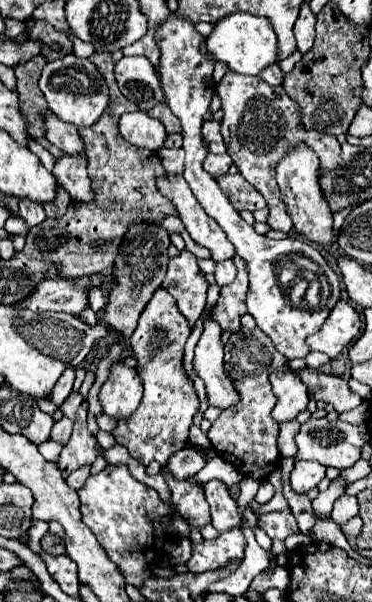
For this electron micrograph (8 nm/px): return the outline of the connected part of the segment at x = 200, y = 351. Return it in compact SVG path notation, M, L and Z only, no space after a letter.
M207 319L203 335L195 347L195 371L205 381L207 403L221 411L231 409L239 403L239 393L233 389L233 381L225 373L223 361L223 343L221 343L221 327Z

